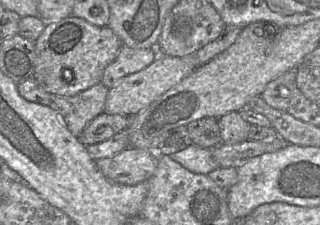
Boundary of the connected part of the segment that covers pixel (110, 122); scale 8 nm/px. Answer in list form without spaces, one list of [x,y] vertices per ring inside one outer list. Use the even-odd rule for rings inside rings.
[[[102,113],[90,121],[78,140],[85,146],[101,143],[126,130],[129,117]]]

